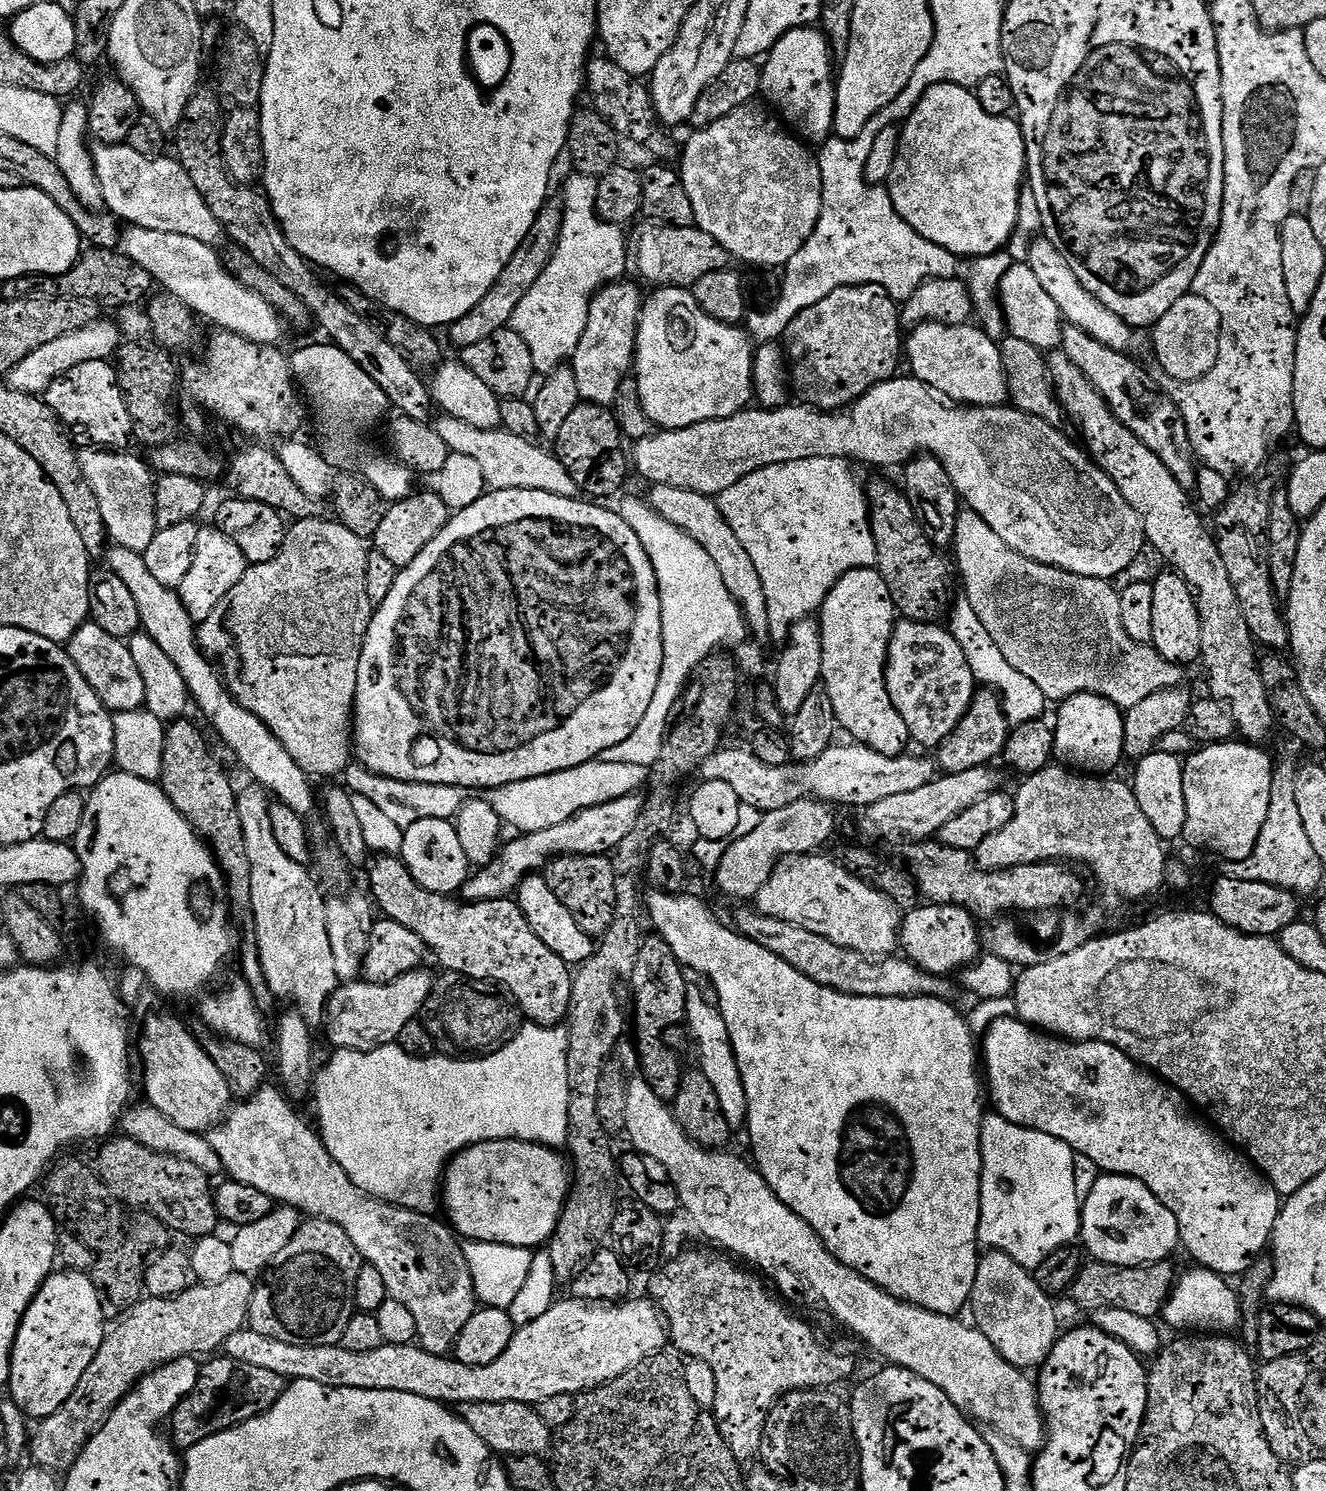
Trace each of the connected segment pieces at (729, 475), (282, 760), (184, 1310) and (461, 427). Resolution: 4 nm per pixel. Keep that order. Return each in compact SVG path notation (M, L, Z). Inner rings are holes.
M911 374L893 376L891 380L872 388L862 398L858 398L855 404L839 412L822 412L820 409L811 406L799 407L761 408L752 406L730 418L698 422L698 426L656 430L652 436L635 441L633 448L636 449L631 449L630 452L634 472L648 480L652 486L657 484L678 486L682 490L694 490L703 496L718 498L723 492L730 490L730 486L734 486L734 482L746 478L746 474L754 474L754 470L762 470L766 466L778 466L782 462L802 462L802 458L838 458L839 460L855 462L857 465L859 465L858 463L877 464L880 468L888 468L891 464L903 466L909 460L921 454L927 454L938 458L938 462L942 462L942 466L946 466L946 474L950 474L950 482L956 487L956 492L960 495L961 501L971 511L977 512L986 522L986 526L990 526L990 530L994 530L994 534L999 534L1002 542L1006 542L1006 546L1010 546L1010 550L1018 550L1018 554L1022 554L1034 562L1042 562L1046 566L1061 568L1070 574L1082 574L1086 578L1098 578L1112 582L1115 581L1115 576L1122 575L1139 558L1140 551L1146 548L1144 527L1142 526L1142 518L1138 518L1138 510L1134 510L1134 506L1130 506L1130 502L1126 502L1126 498L1122 498L1118 486L1114 486L1114 482L1096 465L1095 460L1088 455L1087 451L1079 443L1076 443L1077 445L1071 444L1060 433L1061 429L1057 425L1047 424L1042 418L1034 418L1020 408L1015 406L997 406L994 408L953 406L929 384L924 384Z
M109 547L106 552L107 567L126 584L138 602L138 613L141 615L140 627L178 666L178 674L188 687L188 694L193 705L200 707L200 712L212 723L212 728L224 739L224 744L236 755L236 760L252 775L251 779L267 790L279 803L290 806L303 818L310 817L312 812L313 781L286 754L286 748L278 738L257 716L250 714L237 702L236 697L228 690L213 661L200 650L198 628L190 618L186 606L180 601L179 591L167 588L157 582L150 570L146 568L141 553L125 548Z
M234 1274L222 1282L213 1284L198 1282L190 1290L170 1298L142 1298L130 1311L119 1313L115 1321L117 1324L113 1328L111 1325L105 1331L102 1346L98 1346L98 1354L94 1354L94 1362L90 1362L86 1374L82 1374L82 1382L74 1386L74 1394L70 1394L70 1398L66 1398L66 1402L61 1408L54 1410L54 1414L50 1414L35 1425L37 1428L32 1436L32 1456L36 1460L33 1461L39 1467L47 1468L49 1472L63 1473L72 1467L72 1463L82 1454L89 1438L100 1429L106 1417L119 1406L122 1398L126 1398L129 1390L146 1373L153 1372L155 1368L160 1368L171 1360L183 1356L200 1358L223 1349L226 1338L230 1338L230 1334L247 1325L253 1287L253 1277Z
M437 415L434 427L438 438L446 442L449 453L457 452L474 458L485 478L487 487L493 492L498 490L542 490L546 494L558 494L562 498L577 499L581 495L580 488L570 478L570 472L556 456L555 451L539 448L536 440L520 438L505 430L487 432L478 430L478 426L470 426L467 422L458 422L453 416Z

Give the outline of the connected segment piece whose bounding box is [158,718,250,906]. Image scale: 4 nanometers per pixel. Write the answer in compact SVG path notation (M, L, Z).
M181 718L167 725L162 750L162 774L158 783L163 788L166 798L170 798L174 810L182 814L182 818L196 832L196 835L208 845L212 857L216 859L216 865L224 874L227 899L233 905L248 906L250 905L250 862L246 859L246 841L242 835L242 822L238 819L236 805L238 792L235 787L232 789L232 780L224 773L219 758L208 749L199 726L191 724L190 721L191 719Z

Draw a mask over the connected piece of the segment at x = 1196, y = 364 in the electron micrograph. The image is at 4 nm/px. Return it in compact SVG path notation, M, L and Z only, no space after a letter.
M1189 294L1178 298L1166 314L1151 329L1152 348L1160 368L1177 384L1189 384L1198 378L1206 378L1218 362L1220 349L1220 315L1206 298Z

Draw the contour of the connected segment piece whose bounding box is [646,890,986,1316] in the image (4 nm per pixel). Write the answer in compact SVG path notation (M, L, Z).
M655 890L649 891L646 896L646 916L647 919L652 919L655 935L660 936L668 943L670 950L674 954L674 958L678 958L678 962L689 973L697 972L700 976L705 976L712 983L712 988L716 991L714 995L715 1003L718 1005L722 1018L726 1022L726 1030L728 1037L732 1043L732 1049L736 1055L738 1062L738 1070L740 1071L740 1085L744 1088L744 1093L748 1099L748 1118L746 1121L746 1133L752 1139L752 1156L755 1167L762 1174L762 1178L770 1186L770 1190L774 1190L774 1194L786 1205L790 1210L794 1210L794 1214L798 1214L798 1218L802 1218L805 1222L814 1229L818 1234L818 1238L822 1238L822 1242L826 1246L826 1250L830 1250L830 1254L834 1254L834 1258L838 1258L846 1266L850 1266L850 1270L854 1270L858 1274L862 1274L862 1278L866 1278L870 1282L874 1282L882 1290L886 1290L894 1298L904 1300L908 1304L913 1304L919 1308L925 1308L931 1312L937 1312L943 1316L956 1316L960 1311L965 1311L966 1305L972 1299L972 1291L974 1290L974 1278L978 1274L978 1266L982 1255L980 1245L980 1235L978 1234L978 1222L980 1221L980 1179L982 1178L982 1150L980 1149L980 1131L984 1126L984 1118L986 1115L986 1088L982 1083L982 1068L978 1063L978 1040L968 1025L967 1019L960 1014L955 1008L955 1003L940 1000L937 996L911 996L910 998L862 998L861 996L851 996L850 994L842 994L838 990L830 990L826 986L818 986L818 982L814 982L810 978L806 978L806 974L802 974L798 970L794 970L794 966L790 966L790 962L782 962L782 958L778 958L778 954L770 954L770 950L766 950L766 946L758 946L758 942L750 942L750 938L740 935L735 927L723 924L722 921L716 920L716 916L699 900L696 896L688 896L689 894L677 894L675 892L658 892Z

